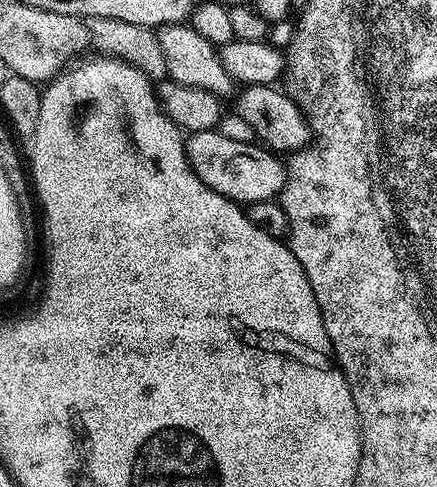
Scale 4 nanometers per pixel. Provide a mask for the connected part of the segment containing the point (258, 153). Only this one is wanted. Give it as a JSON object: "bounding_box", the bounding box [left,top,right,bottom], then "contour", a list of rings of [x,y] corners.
{"bounding_box":[184,129,286,204],"contour":[[[219,129],[188,134],[184,140],[184,155],[188,157],[194,176],[198,176],[206,188],[237,204],[275,199],[284,187],[286,168],[281,159],[280,162],[276,159],[279,157],[273,151],[260,144],[241,144],[238,140],[229,140],[220,134]]]}

